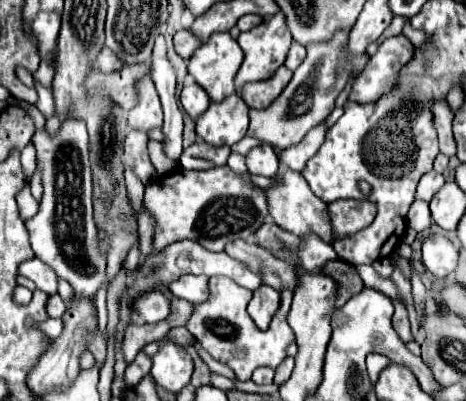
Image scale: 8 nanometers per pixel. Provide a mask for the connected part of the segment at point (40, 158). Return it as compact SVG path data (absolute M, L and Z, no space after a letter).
M65 120L59 128L59 132L51 138L45 130L35 132L33 136L33 144L37 148L37 164L43 172L43 198L41 198L41 206L39 212L27 220L27 230L31 236L31 246L33 252L39 260L43 260L45 264L49 264L57 276L65 278L73 290L75 296L83 298L89 296L93 298L99 290L99 286L105 280L105 256L99 254L99 246L97 246L97 228L93 222L93 204L91 204L91 166L89 166L89 138L87 138L87 128L81 120Z

